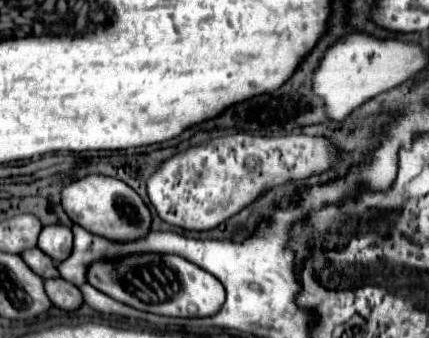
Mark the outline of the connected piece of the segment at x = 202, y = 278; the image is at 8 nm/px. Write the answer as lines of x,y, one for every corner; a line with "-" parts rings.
134,254
114,262
94,262
86,278
94,288
110,298
158,316
206,318
214,316
226,300
224,286
212,274
172,254

